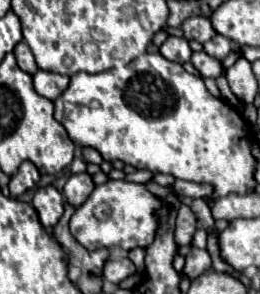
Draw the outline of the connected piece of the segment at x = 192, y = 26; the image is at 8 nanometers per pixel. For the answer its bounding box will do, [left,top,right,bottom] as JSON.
[183,16,217,42]

